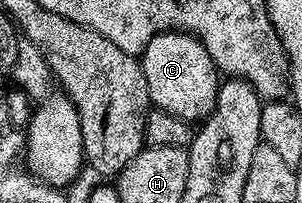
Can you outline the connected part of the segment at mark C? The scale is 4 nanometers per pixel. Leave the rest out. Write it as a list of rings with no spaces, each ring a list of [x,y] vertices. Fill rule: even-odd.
[[[161,31],[146,45],[139,61],[146,73],[146,89],[150,89],[155,110],[174,113],[174,117],[189,121],[207,119],[216,104],[222,75],[210,53],[193,35],[186,31]]]

